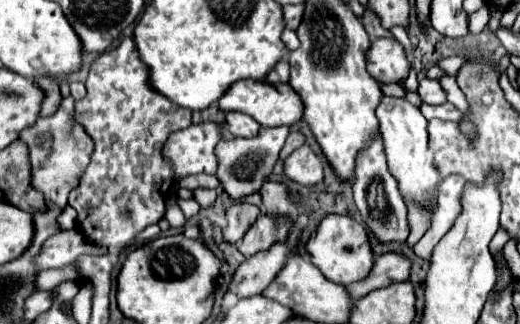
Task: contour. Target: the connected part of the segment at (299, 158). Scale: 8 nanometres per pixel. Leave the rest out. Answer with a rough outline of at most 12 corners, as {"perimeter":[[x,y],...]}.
{"perimeter":[[310,145],[296,149],[284,171],[300,185],[324,181],[322,157]]}

